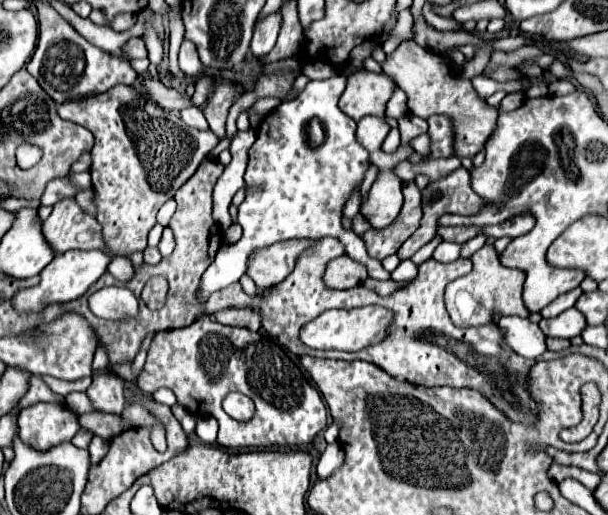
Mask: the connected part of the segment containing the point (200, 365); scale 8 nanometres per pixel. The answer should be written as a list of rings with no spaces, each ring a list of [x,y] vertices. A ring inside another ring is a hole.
[[[212,318],[196,320],[186,328],[158,332],[150,344],[144,370],[138,374],[136,386],[144,394],[154,394],[158,388],[170,388],[178,404],[194,414],[212,414],[218,424],[218,444],[226,448],[242,446],[274,446],[312,442],[326,428],[326,406],[316,388],[302,376],[300,366],[276,340],[214,322]],[[228,392],[242,392],[256,404],[254,424],[232,420],[222,410],[222,400]]]

